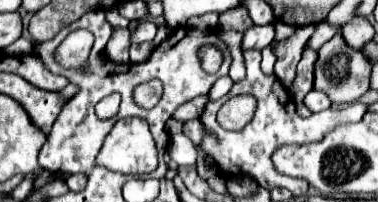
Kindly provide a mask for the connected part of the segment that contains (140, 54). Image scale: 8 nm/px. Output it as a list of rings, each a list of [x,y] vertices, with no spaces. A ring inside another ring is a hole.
[[[144,42],[144,44],[132,44],[130,46],[130,62],[138,64],[142,60],[146,60],[146,56],[150,56],[150,52],[154,50],[152,42]]]

